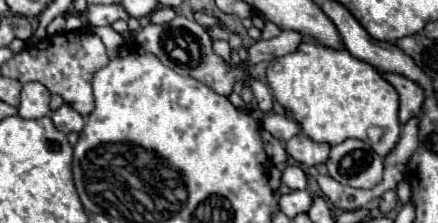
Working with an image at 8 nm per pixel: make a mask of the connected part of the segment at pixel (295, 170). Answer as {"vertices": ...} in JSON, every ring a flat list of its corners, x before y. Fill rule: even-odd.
{"vertices":[[288,164,282,172,282,182,292,190,306,190,308,188,308,174,298,164]]}

